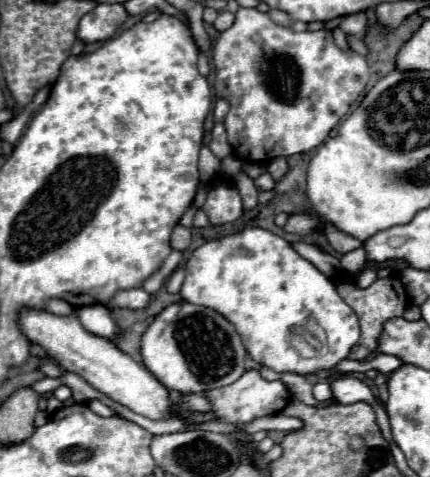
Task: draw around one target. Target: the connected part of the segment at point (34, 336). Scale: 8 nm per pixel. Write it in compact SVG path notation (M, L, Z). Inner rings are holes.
M24 309L22 319L20 319L20 329L32 343L42 345L50 357L58 359L58 363L66 371L84 377L92 387L106 393L110 399L126 405L134 413L150 417L150 419L168 419L170 417L168 407L172 405L172 399L168 397L166 387L152 373L142 369L142 365L138 365L132 357L122 353L114 343L110 343L104 337L96 337L96 335L88 333L80 325L76 313L68 315L68 317L58 317L48 311Z

